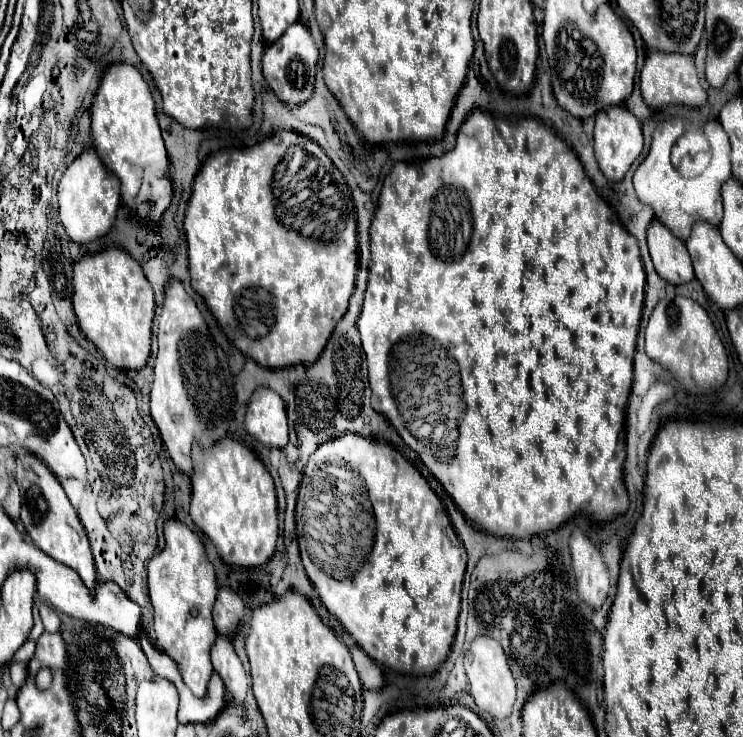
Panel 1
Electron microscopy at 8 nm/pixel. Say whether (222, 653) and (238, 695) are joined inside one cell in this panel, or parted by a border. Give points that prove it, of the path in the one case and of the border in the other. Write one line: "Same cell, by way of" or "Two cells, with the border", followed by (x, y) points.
Same cell, by way of (232, 659)

